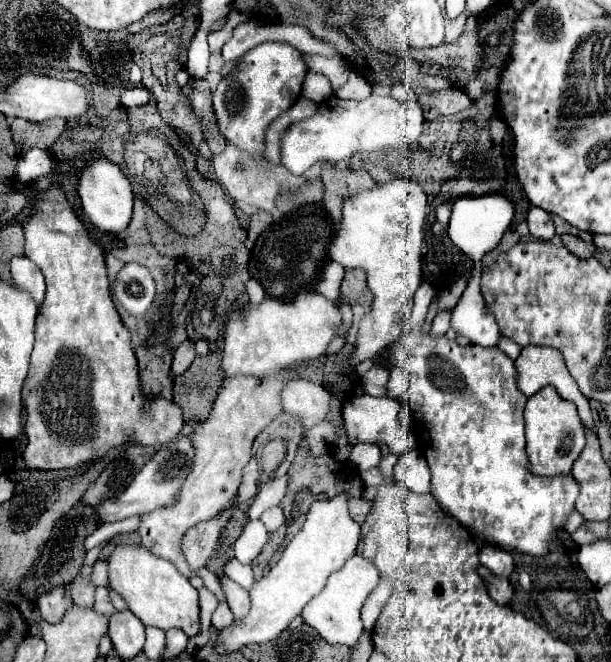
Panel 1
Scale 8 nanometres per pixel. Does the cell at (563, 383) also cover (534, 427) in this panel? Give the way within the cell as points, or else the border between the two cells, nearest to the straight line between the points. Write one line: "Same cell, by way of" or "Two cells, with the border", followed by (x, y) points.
Two cells, with the border (528, 397), (536, 394), (545, 386), (554, 386), (555, 390), (565, 400), (570, 400), (577, 405), (577, 410), (585, 429)

